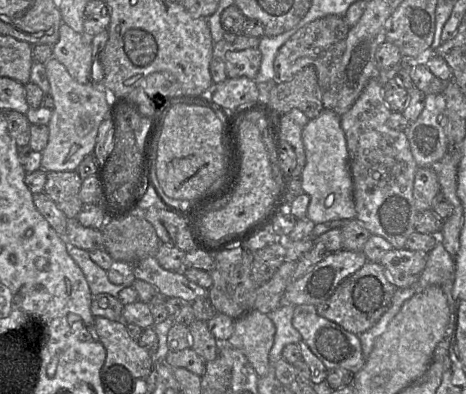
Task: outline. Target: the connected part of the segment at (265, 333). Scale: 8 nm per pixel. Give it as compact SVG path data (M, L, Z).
M252 309L234 321L233 333L226 344L222 345L227 345L241 351L260 378L267 376L270 372L269 352L273 346L274 336L275 325L268 315Z

